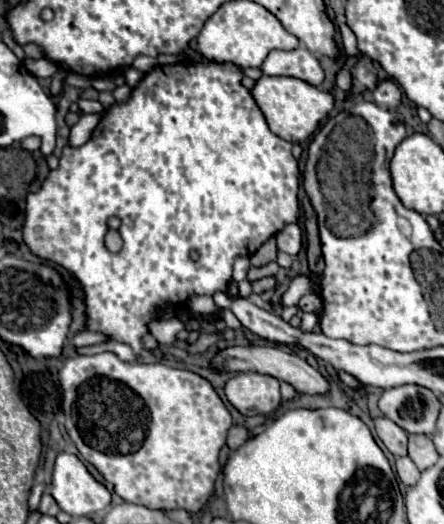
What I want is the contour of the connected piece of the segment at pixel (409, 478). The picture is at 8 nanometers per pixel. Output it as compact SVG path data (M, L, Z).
M404 456L404 458L396 458L396 472L400 476L400 480L406 484L406 486L412 486L418 482L418 476L420 476L420 470L416 468L416 464Z

